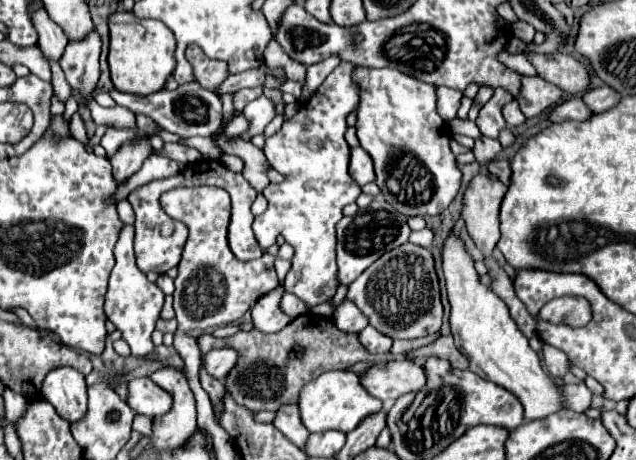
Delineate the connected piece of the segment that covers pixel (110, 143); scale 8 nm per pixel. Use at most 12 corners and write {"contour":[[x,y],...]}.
{"contour":[[109,129],[100,145],[110,159],[122,143],[135,138],[131,129]]}

